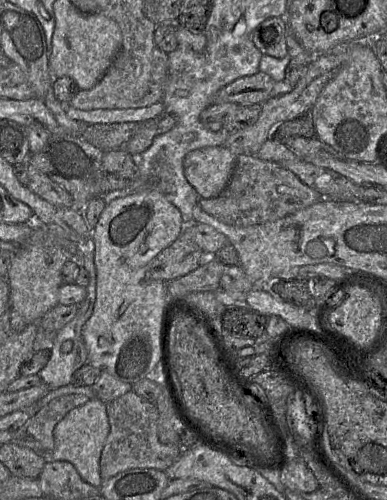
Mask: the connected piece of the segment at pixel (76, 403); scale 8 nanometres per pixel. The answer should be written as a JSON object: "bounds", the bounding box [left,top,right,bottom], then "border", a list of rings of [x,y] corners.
{"bounds":[25,394,89,455],"border":[[[80,394],[63,395],[42,407],[25,425],[25,429],[42,447],[42,453],[49,455],[54,449],[54,428],[72,409],[86,404],[89,397]]]}

